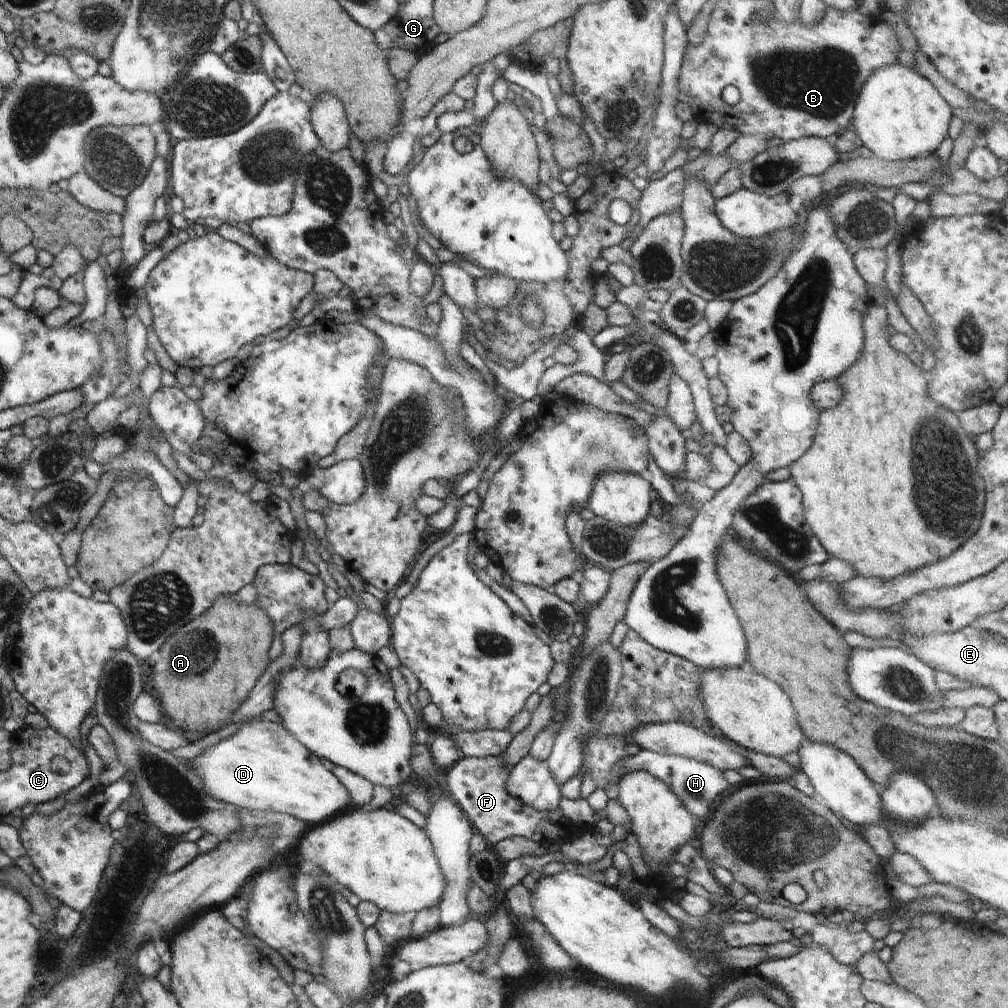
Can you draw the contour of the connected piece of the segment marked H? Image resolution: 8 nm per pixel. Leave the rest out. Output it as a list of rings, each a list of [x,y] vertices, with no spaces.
[[[646,749],[640,750],[636,755],[626,756],[618,764],[618,770],[624,770],[625,773],[644,771],[660,778],[676,794],[676,798],[680,798],[680,804],[684,804],[684,808],[698,820],[702,820],[710,812],[710,805],[718,798],[718,794],[722,794],[729,787],[729,783],[722,776],[723,772],[712,768],[706,762],[696,762],[684,756],[660,754]]]

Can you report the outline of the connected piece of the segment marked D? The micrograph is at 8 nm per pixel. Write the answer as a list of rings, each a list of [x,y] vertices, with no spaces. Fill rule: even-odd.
[[[254,719],[244,722],[233,735],[214,743],[190,760],[190,767],[202,778],[202,784],[212,798],[238,808],[286,813],[314,826],[352,807],[348,790],[322,765],[319,757],[300,744],[282,725],[273,721]]]

